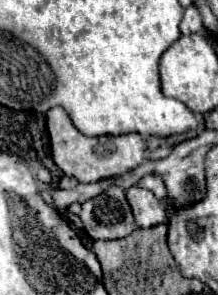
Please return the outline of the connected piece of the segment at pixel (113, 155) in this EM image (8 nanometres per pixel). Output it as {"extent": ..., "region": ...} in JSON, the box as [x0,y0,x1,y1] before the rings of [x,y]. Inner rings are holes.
{"extent":[47,107,145,183],"region":[[[53,107],[47,113],[47,131],[51,139],[51,155],[55,165],[67,175],[75,177],[79,183],[95,183],[109,177],[119,177],[141,165],[145,153],[145,141],[139,133],[129,135],[105,135],[105,137],[87,137],[79,133],[65,113],[63,107]]]}

